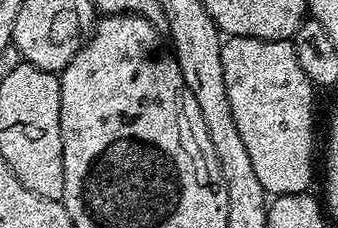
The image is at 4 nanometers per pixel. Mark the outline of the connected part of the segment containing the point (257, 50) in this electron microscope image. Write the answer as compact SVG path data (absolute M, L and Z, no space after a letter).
M232 36L222 41L220 56L225 76L225 89L229 96L230 109L233 110L233 121L237 124L237 131L242 141L245 142L246 153L249 154L254 173L257 174L257 181L272 197L307 192L311 184L311 163L315 160L315 95L317 95L317 89L309 82L309 78L305 78L305 70L301 70L301 62L297 62L297 50L294 43L291 40L258 40L252 36Z

